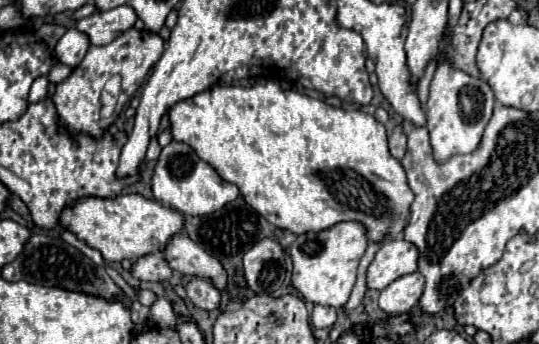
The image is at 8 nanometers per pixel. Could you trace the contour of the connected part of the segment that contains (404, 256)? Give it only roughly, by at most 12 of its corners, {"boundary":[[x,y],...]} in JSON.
{"boundary":[[382,243],[368,267],[366,287],[382,291],[418,269],[416,247]]}

